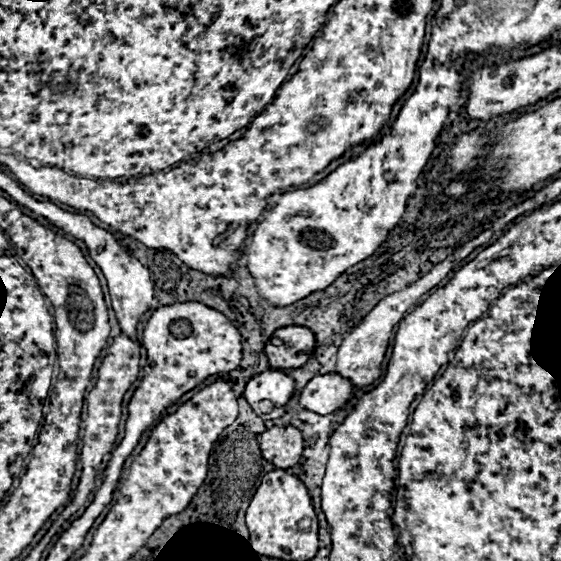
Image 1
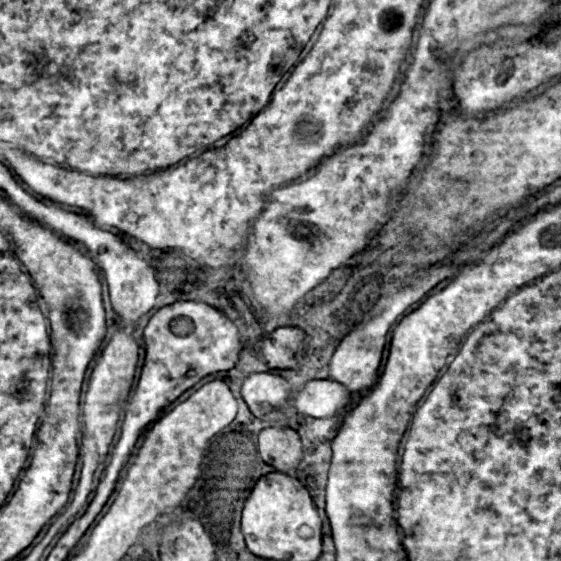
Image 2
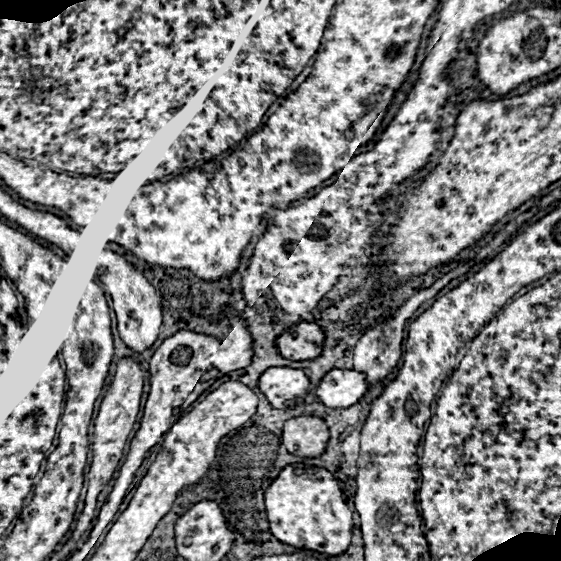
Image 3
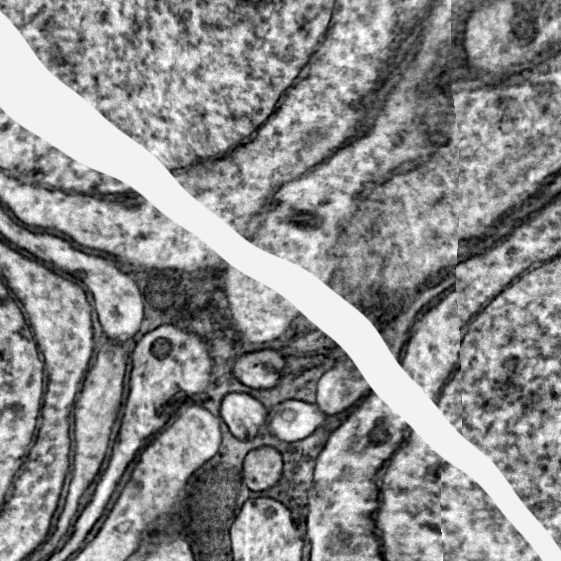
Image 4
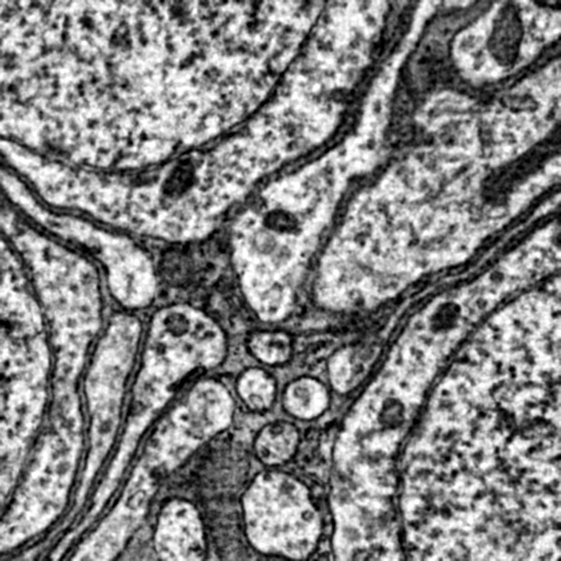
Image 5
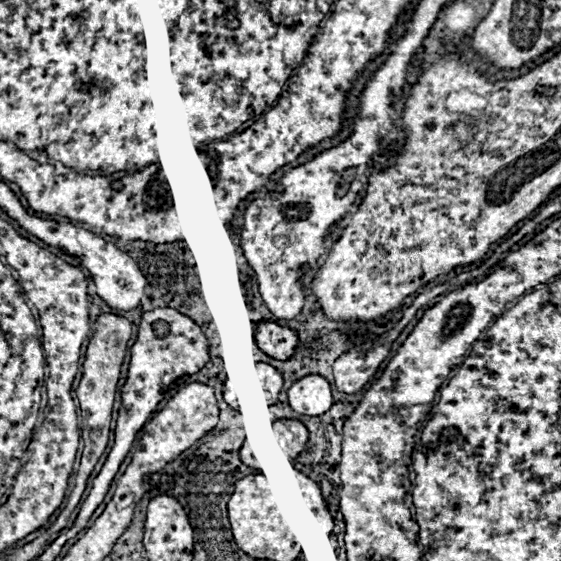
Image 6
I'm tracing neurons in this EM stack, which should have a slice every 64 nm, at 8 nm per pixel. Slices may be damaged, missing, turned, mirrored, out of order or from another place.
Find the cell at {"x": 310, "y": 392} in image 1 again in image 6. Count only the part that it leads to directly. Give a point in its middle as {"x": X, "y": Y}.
{"x": 311, "y": 396}

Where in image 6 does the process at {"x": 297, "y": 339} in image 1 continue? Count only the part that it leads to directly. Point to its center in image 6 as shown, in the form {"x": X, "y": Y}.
{"x": 278, "y": 342}

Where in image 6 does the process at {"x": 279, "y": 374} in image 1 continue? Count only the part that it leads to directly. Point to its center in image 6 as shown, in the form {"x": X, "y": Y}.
{"x": 266, "y": 381}

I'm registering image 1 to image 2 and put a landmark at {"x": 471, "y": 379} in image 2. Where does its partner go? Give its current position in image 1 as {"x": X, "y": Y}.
{"x": 471, "y": 375}

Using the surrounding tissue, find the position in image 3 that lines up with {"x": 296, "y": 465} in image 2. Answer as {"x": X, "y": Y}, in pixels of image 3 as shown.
{"x": 324, "y": 456}

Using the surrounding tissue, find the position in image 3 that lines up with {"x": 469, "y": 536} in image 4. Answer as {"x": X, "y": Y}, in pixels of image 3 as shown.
{"x": 490, "y": 538}

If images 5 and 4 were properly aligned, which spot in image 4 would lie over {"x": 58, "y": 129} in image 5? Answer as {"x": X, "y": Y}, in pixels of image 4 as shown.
{"x": 34, "y": 152}

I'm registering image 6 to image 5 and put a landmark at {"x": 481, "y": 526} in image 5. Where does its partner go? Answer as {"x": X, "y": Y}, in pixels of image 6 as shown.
{"x": 494, "y": 522}

